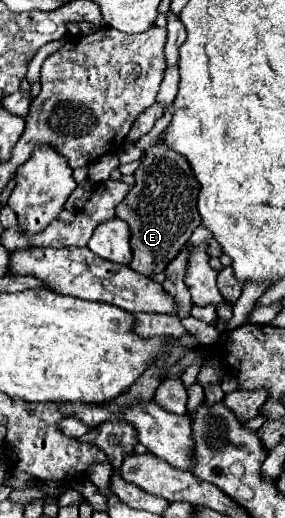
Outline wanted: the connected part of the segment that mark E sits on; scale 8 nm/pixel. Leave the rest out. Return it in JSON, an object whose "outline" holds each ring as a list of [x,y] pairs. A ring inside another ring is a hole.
{"outline":[[[154,143],[140,157],[140,167],[134,171],[134,187],[124,201],[116,207],[116,217],[130,225],[130,267],[144,275],[162,273],[166,263],[174,259],[182,245],[188,243],[192,231],[200,225],[200,213],[196,209],[200,185],[184,155],[176,153],[164,143]]]}

